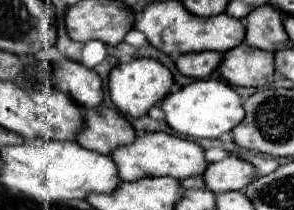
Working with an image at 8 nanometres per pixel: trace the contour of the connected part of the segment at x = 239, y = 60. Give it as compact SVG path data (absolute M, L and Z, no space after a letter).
M241 44L223 56L219 72L231 86L269 86L275 76L275 54Z

